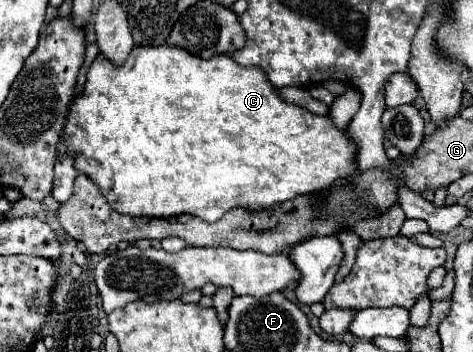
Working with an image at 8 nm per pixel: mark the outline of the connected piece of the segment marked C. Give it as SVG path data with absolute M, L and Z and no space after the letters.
M136 45L124 65L116 65L104 55L98 55L88 67L84 91L72 97L68 117L64 123L62 141L66 145L66 151L74 157L76 171L88 175L98 185L98 189L104 193L106 201L114 211L130 217L176 217L188 213L192 217L200 217L202 221L218 221L232 207L240 205L252 211L272 207L274 203L284 203L298 195L322 191L330 187L336 179L354 173L354 145L346 139L346 133L338 131L328 117L314 115L304 107L280 99L274 93L272 83L260 69L246 69L238 65L230 55L214 55L212 59L206 61L200 59L198 55L190 55L188 51L172 45Z

